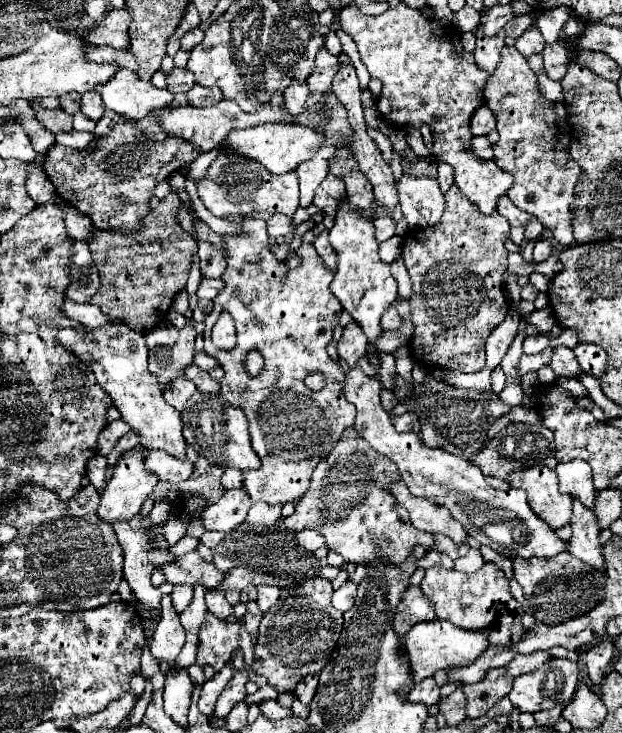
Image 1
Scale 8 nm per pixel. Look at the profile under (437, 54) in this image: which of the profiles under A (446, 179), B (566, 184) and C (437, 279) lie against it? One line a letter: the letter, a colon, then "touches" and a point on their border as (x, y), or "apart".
A: touches (452, 168)
B: touches (505, 172)
C: touches (472, 201)

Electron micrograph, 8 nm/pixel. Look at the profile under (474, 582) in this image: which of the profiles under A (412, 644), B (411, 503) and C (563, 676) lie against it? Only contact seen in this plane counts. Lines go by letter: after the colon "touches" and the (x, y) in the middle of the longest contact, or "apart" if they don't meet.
A: touches (467, 628)
B: apart
C: apart

